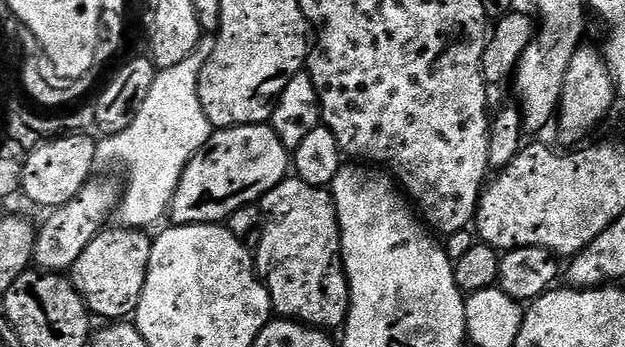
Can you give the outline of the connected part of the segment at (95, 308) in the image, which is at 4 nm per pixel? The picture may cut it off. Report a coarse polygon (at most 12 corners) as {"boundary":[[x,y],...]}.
{"boundary":[[113,225],[71,271],[90,315],[136,315],[153,238]]}

